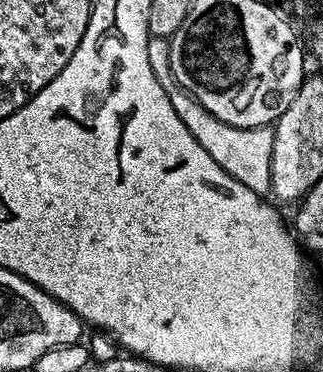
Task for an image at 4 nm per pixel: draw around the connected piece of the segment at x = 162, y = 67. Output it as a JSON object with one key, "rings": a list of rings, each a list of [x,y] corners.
{"rings":[[[151,37],[148,60],[152,64],[152,72],[156,72],[164,92],[168,92],[168,96],[172,100],[172,108],[176,108],[176,116],[180,116],[180,120],[184,120],[184,125],[188,127],[188,132],[192,132],[192,136],[200,144],[200,148],[204,148],[204,152],[208,152],[208,156],[212,156],[212,160],[216,160],[216,164],[220,164],[220,168],[224,168],[224,172],[228,172],[228,176],[240,180],[240,184],[252,188],[252,192],[263,196],[269,195],[271,193],[273,129],[270,126],[236,128],[232,124],[224,124],[224,120],[216,120],[216,116],[212,116],[212,112],[205,110],[190,95],[189,90],[181,90],[175,82],[170,71],[170,47],[167,39]]]}

